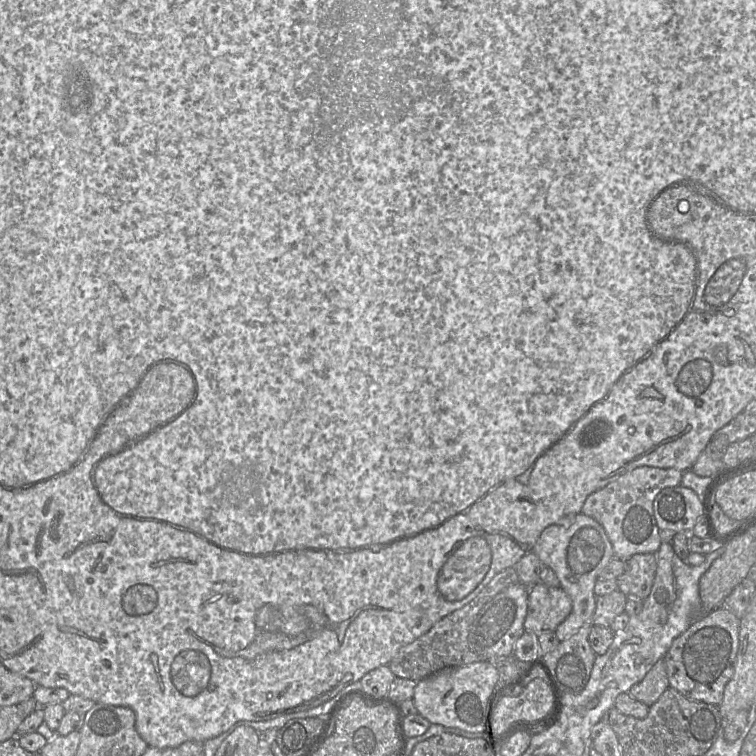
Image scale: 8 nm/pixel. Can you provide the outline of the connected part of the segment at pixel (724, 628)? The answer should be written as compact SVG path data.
M725 606L704 613L694 620L684 633L674 639L664 656L669 686L688 699L719 706L723 700L725 686L733 676L738 651L739 627L740 619Z

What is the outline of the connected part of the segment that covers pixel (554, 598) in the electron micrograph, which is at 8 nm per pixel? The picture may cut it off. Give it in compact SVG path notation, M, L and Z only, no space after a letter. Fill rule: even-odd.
M535 584L529 587L524 629L537 636L546 630L555 632L571 611L572 600L561 587Z

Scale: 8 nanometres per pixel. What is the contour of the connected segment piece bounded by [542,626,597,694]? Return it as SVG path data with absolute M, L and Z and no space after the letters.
M591 626L581 627L577 633L551 652L542 656L561 693L578 694L586 687L595 663L596 654L589 642Z

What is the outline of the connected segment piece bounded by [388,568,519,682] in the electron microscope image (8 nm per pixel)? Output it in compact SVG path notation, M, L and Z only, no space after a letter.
M507 568L496 574L482 591L467 605L450 613L439 620L424 635L412 643L402 647L388 666L396 677L420 681L435 672L448 667L460 667L483 661L479 655L471 650L469 645L469 632L477 615L486 603L508 586L519 582L515 568Z

